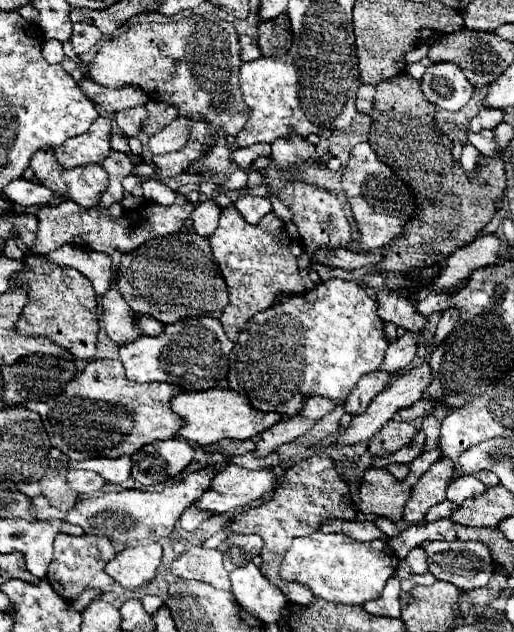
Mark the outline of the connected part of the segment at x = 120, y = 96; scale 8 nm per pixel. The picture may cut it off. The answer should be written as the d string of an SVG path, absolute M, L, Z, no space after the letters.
M82 78L80 88L94 104L102 106L106 112L120 112L132 106L144 106L150 100L142 88L130 84L112 90L96 84L92 78Z

